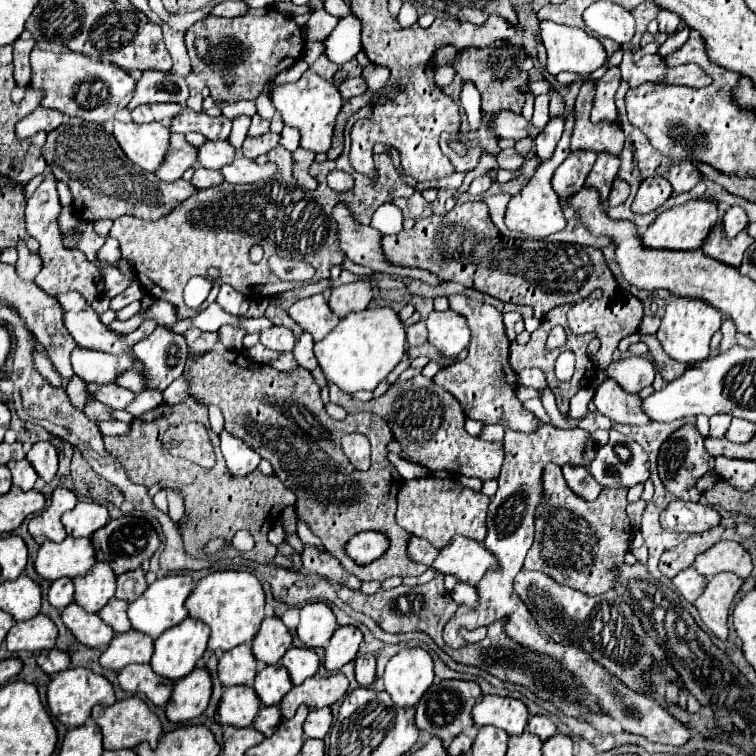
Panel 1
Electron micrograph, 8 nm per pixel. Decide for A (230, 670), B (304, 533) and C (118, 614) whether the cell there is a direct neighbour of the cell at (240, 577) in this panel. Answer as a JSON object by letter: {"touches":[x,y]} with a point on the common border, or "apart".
{"A":{"touches":[234,646]},"B":"apart","C":"apart"}

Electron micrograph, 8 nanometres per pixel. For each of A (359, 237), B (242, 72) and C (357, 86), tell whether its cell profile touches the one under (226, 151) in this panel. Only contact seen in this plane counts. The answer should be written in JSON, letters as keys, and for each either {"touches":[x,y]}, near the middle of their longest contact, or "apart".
{"A":"apart","B":"apart","C":"apart"}

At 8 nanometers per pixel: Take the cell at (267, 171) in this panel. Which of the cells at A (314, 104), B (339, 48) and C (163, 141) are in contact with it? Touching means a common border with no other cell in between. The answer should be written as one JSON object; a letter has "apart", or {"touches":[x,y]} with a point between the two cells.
{"A":"apart","B":"apart","C":"apart"}

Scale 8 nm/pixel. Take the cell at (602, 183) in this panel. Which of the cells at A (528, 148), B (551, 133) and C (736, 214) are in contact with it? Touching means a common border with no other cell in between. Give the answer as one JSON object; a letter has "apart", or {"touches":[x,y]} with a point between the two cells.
{"A":"apart","B":"apart","C":"apart"}

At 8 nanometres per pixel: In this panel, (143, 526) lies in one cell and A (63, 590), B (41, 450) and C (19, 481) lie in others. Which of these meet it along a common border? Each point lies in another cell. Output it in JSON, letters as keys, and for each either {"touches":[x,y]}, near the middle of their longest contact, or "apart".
{"A":"apart","B":"apart","C":"apart"}

